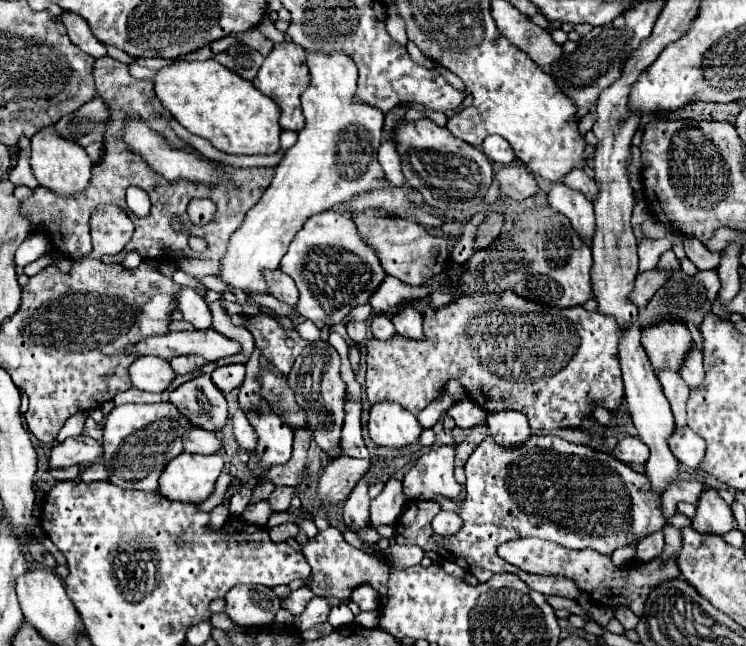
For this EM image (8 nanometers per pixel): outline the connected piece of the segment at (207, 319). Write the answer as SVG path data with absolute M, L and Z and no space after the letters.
M183 287L181 293L177 295L179 301L179 311L183 313L185 321L189 321L195 329L209 329L211 327L211 311L201 295L197 295L195 289Z

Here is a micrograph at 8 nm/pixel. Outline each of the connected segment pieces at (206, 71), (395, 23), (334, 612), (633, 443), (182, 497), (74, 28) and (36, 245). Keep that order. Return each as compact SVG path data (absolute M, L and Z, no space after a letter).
M181 61L173 63L165 69L161 69L155 75L155 93L165 109L171 111L171 115L193 135L199 135L207 139L215 149L231 155L271 155L279 151L279 107L275 101L271 101L267 95L259 93L251 81L239 77L237 73L231 73L227 67L219 65L217 61Z
M393 4L388 6L387 16L385 21L387 32L393 40L405 47L408 42L405 24Z
M339 603L337 607L331 609L331 613L329 613L329 623L331 623L333 627L341 627L341 625L353 623L353 613L351 613L351 609L347 607L347 603Z
M637 437L621 439L611 453L615 459L627 465L645 465L645 461L649 459L649 447Z
M181 453L171 459L159 477L159 493L171 501L205 501L223 471L221 455Z
M63 12L60 19L66 27L70 40L81 51L85 51L87 55L91 55L95 59L107 55L105 45L95 39L88 23L81 16L71 12Z
M37 231L37 233L31 233L17 249L15 253L15 263L19 267L25 267L29 263L33 263L35 259L39 259L41 255L45 255L47 251L51 249L51 239L47 237L47 233L43 231Z

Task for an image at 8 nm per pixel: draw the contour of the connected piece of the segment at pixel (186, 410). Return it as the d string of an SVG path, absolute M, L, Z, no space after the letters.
M209 375L195 377L183 383L169 395L169 401L197 427L213 433L221 431L229 419L227 401L213 385Z

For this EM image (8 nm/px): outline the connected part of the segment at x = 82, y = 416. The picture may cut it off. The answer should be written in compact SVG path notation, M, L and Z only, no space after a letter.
M75 413L71 419L67 419L67 423L63 425L63 429L59 431L59 437L57 441L65 441L67 437L75 437L75 435L81 435L83 431L83 425L85 425L85 419L87 419L89 413Z

